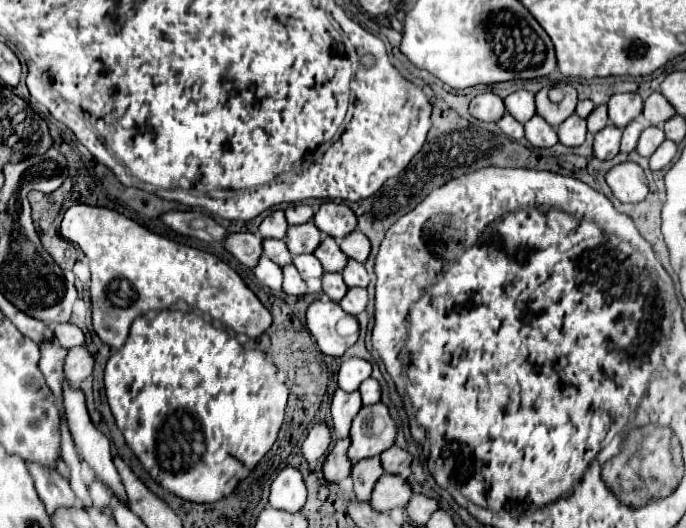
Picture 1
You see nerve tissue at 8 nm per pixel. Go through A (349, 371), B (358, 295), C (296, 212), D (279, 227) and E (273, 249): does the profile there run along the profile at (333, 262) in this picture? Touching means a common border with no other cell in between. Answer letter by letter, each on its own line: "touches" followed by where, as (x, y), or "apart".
A: apart
B: apart
C: apart
D: apart
E: apart

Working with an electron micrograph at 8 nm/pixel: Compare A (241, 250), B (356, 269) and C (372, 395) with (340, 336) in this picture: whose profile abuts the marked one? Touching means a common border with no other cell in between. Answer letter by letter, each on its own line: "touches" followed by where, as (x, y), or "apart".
A: apart
B: apart
C: apart

